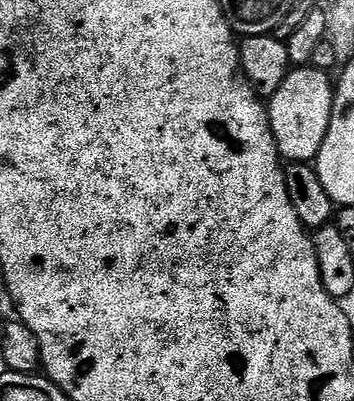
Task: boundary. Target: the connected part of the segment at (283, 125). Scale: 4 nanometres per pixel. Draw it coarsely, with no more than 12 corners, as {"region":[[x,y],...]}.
{"region":[[289,70],[267,104],[281,160],[312,163],[332,116],[334,83]]}

